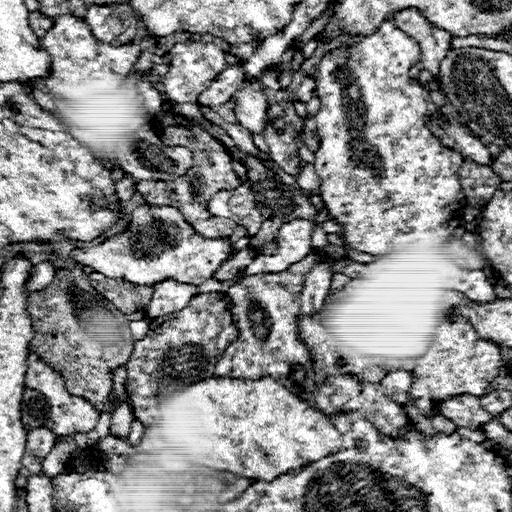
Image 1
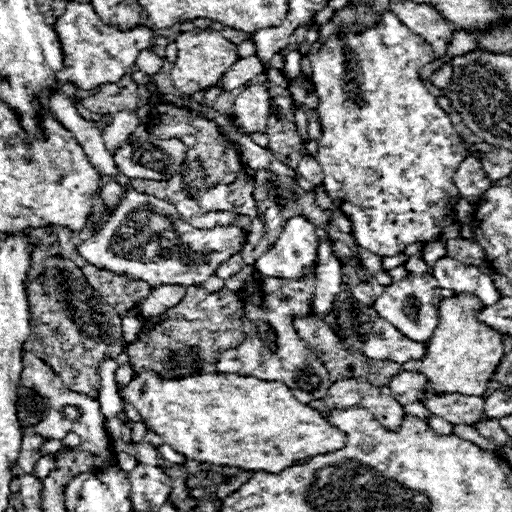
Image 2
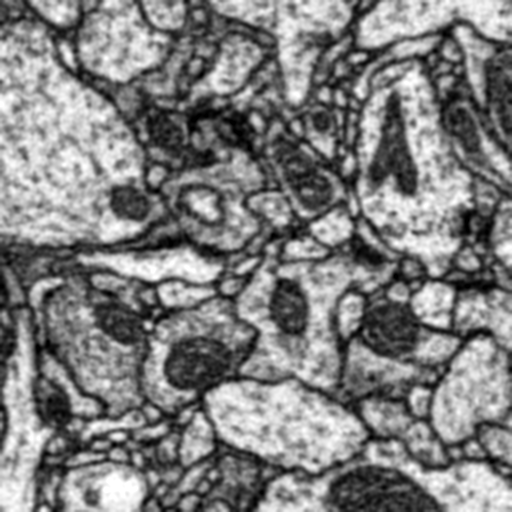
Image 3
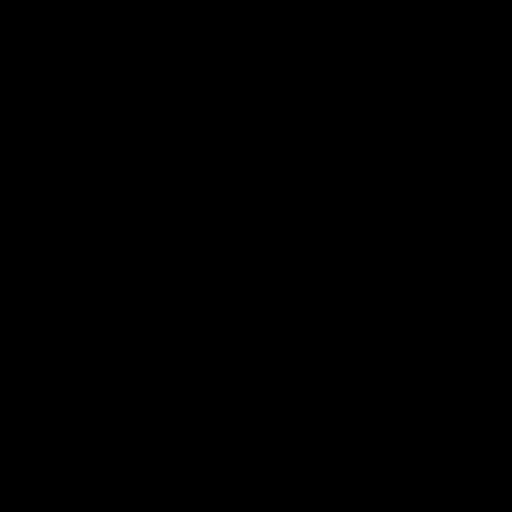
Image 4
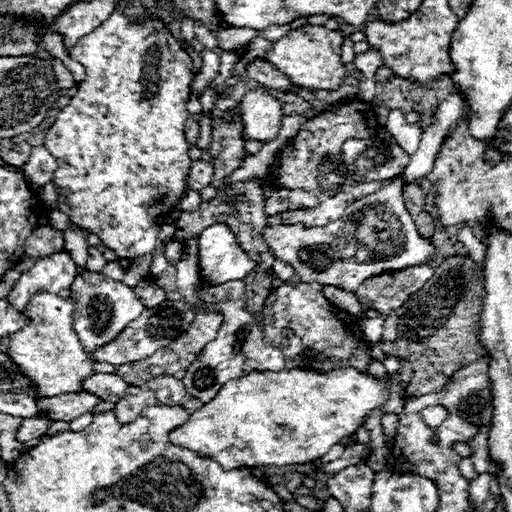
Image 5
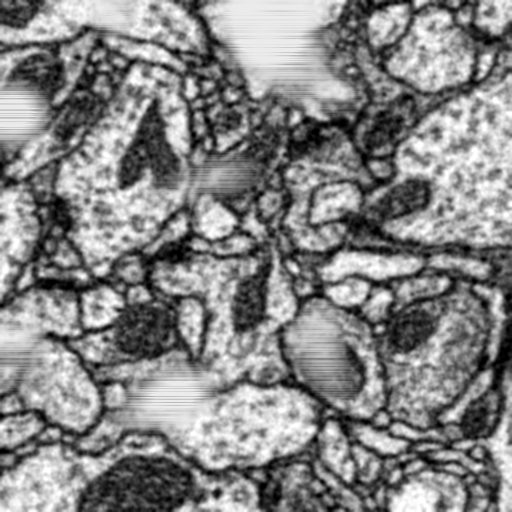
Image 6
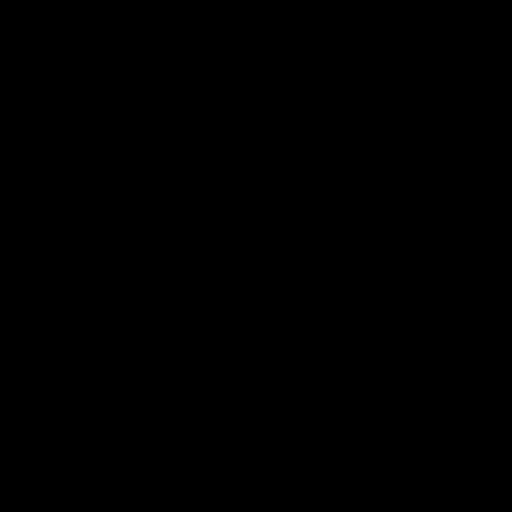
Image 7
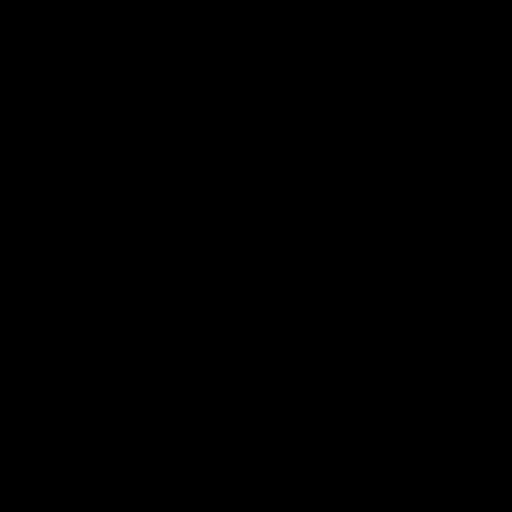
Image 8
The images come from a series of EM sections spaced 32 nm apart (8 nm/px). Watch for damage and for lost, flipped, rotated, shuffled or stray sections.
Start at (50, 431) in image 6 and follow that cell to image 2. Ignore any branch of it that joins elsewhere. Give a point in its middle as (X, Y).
(436, 424)

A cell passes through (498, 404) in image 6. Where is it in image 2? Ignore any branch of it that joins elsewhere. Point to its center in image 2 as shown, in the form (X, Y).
(31, 409)

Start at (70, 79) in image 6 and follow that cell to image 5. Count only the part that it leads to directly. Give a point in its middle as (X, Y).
(81, 19)

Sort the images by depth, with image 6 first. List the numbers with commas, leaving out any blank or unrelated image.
6, 3, 1, 2, 5

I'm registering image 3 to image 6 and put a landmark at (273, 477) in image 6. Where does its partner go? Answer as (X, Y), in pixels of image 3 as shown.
(257, 472)

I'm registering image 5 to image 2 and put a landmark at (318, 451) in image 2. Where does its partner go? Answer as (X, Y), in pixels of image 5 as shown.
(190, 447)

